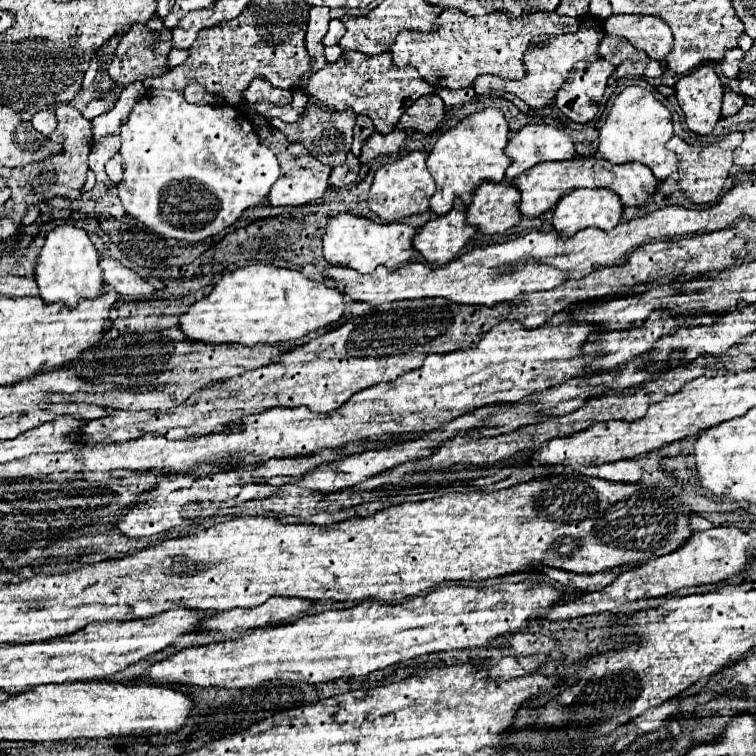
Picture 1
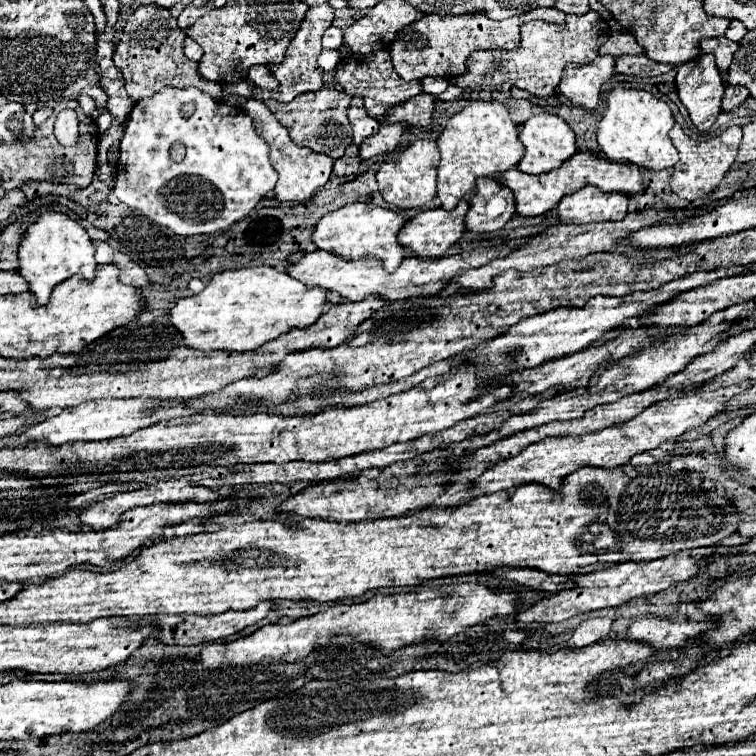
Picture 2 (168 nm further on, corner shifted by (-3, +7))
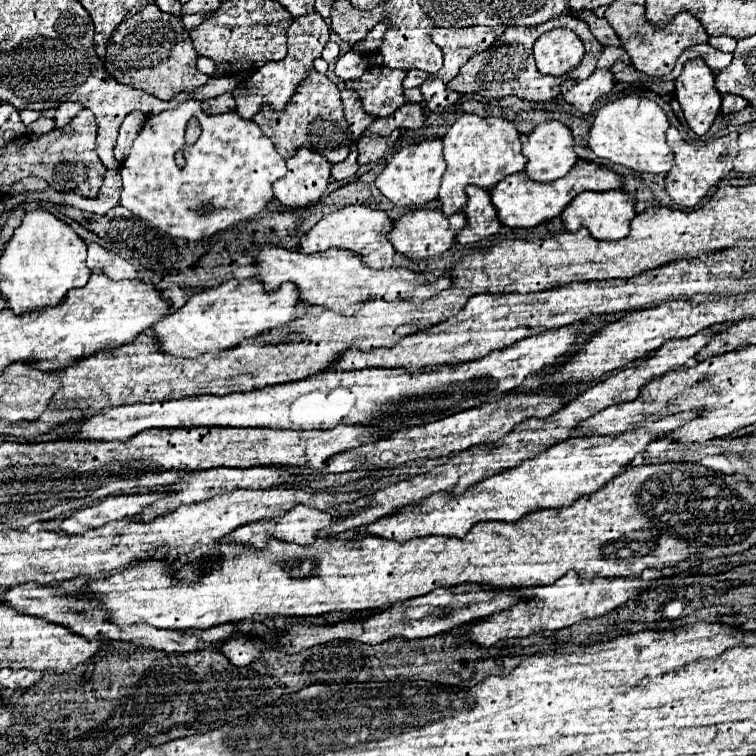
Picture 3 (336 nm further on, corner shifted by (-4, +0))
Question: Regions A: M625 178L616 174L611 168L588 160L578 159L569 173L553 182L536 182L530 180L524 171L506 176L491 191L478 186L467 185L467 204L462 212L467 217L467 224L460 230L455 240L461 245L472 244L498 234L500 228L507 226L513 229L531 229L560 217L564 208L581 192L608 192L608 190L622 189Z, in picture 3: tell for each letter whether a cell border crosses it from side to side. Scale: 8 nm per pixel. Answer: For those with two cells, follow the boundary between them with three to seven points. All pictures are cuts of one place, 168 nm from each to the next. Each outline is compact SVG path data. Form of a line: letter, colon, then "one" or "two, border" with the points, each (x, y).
A: two, border (490, 191), (490, 201), (494, 207), (496, 218), (501, 225)

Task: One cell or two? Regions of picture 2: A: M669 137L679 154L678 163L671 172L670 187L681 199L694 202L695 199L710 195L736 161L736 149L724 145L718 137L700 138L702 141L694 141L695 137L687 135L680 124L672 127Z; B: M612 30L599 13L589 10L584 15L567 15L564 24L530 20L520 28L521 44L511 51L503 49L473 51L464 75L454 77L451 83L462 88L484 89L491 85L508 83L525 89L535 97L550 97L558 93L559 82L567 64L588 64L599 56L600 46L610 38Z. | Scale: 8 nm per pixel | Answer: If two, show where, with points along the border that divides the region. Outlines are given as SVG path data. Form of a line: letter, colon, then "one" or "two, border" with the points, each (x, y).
A: one
B: one

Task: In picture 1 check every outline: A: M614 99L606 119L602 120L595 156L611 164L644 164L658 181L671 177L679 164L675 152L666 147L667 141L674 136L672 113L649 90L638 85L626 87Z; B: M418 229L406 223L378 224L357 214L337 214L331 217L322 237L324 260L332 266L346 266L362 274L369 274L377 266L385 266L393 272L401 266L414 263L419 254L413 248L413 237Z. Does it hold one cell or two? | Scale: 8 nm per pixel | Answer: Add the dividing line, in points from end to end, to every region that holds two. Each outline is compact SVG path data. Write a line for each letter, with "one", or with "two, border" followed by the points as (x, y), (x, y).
A: one
B: one

